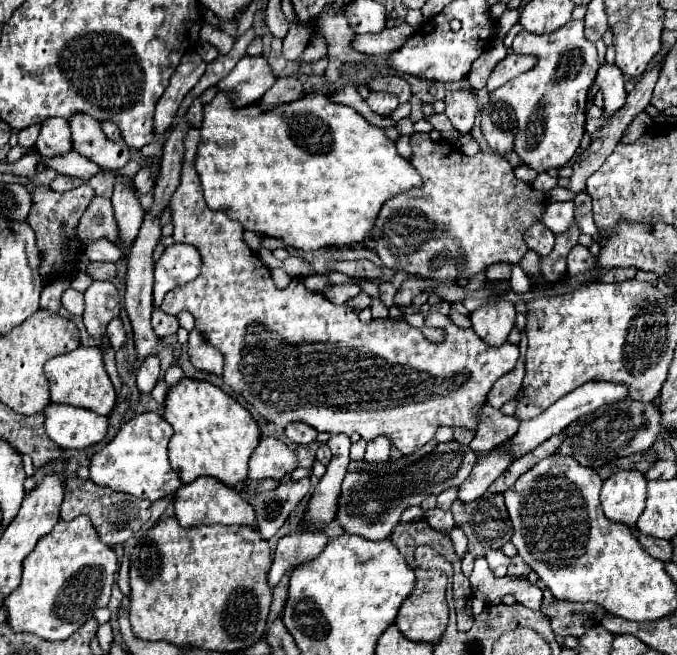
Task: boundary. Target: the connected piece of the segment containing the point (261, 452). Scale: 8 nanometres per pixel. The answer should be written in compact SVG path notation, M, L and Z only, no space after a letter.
M263 437L249 459L249 479L277 479L297 469L297 455L283 441Z

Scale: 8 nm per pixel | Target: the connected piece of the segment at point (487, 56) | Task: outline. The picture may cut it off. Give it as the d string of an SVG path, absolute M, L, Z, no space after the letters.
M503 43L497 45L487 45L487 49L481 53L481 57L477 61L473 61L473 67L467 75L471 89L483 89L491 71L495 69L495 65L499 61L503 61L503 57L507 55L507 49Z

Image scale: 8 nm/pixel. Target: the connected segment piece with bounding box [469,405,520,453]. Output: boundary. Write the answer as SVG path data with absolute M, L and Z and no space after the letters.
M485 405L479 417L479 429L471 441L471 449L475 453L489 451L518 431L520 420L515 416L503 415L499 409Z

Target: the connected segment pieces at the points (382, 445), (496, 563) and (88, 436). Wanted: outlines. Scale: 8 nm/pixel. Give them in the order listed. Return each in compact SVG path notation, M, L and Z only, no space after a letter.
M377 437L377 439L367 443L365 461L367 463L385 463L385 461L389 461L389 449L391 449L389 439L387 437Z
M489 551L485 555L485 559L489 561L489 567L491 571L497 575L497 577L505 577L507 575L507 567L509 567L509 557L503 555L503 551Z
M51 403L45 407L45 431L61 449L87 449L105 439L109 417L81 407Z

